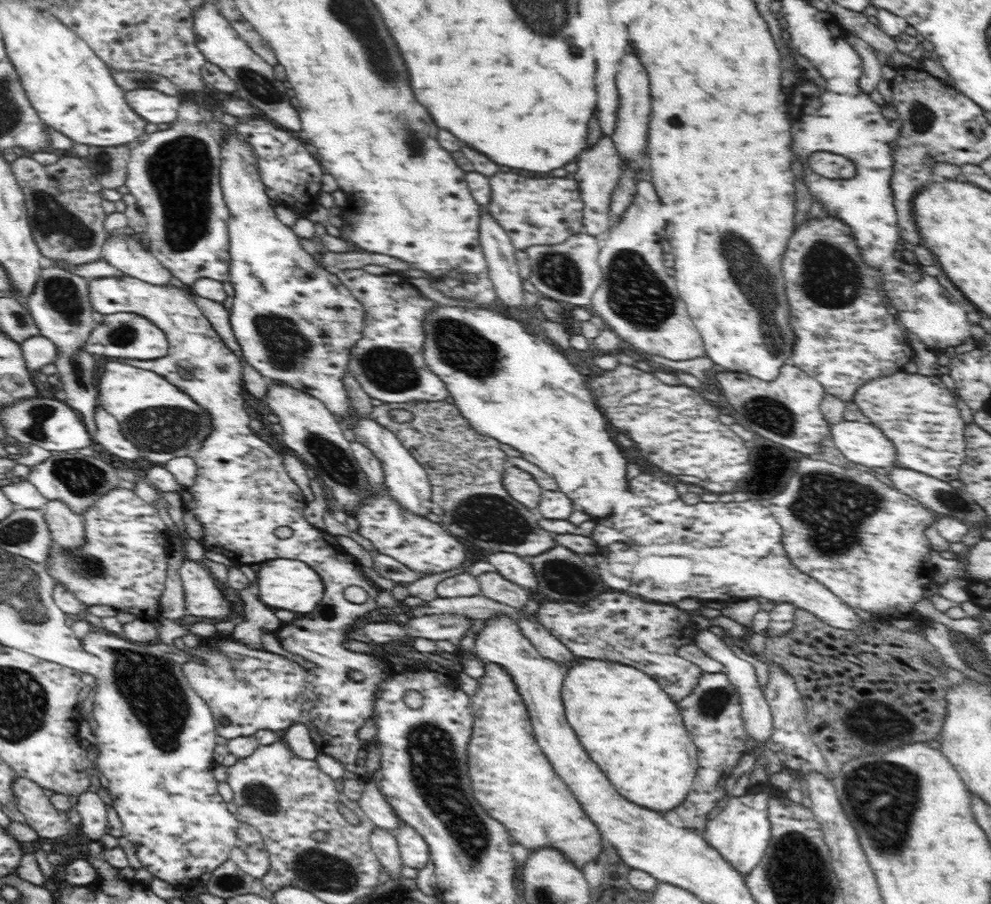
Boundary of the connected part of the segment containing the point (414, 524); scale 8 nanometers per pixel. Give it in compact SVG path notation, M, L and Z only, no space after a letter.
M358 441L351 442L351 449L358 465L366 473L368 483L370 483L370 486L366 488L370 494L364 498L364 504L360 504L358 512L354 514L360 523L358 534L368 538L380 554L388 554L408 568L422 572L424 576L460 568L460 564L466 558L466 552L456 537L450 536L440 523L436 524L425 516L418 516L413 512L403 510L387 494L389 490L383 484L385 476L378 458L366 445Z

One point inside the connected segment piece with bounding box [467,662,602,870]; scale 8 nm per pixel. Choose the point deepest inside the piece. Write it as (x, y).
(525, 795)

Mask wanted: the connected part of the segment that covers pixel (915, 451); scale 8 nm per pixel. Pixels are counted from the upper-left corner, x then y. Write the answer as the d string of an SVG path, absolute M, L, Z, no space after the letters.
M898 370L859 386L852 401L872 421L871 424L894 443L894 466L952 482L959 479L960 466L966 459L966 422L953 397L941 380L940 371L925 376Z

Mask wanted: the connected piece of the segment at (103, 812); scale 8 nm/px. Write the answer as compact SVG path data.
M86 791L79 794L75 804L82 824L82 832L92 841L99 841L108 828L107 808L98 793Z

